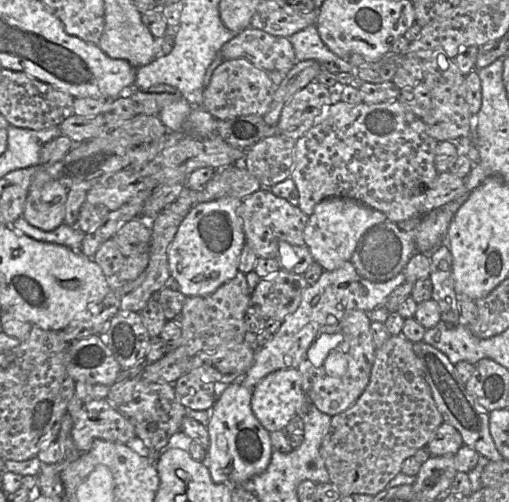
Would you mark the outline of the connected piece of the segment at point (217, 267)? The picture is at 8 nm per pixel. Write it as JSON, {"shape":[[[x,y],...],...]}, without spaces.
{"shape":[[[233,196],[197,203],[179,225],[168,251],[168,264],[171,276],[179,284],[179,291],[186,297],[212,294],[239,272],[239,258],[246,243],[242,221],[238,215],[241,203],[242,200]]]}

